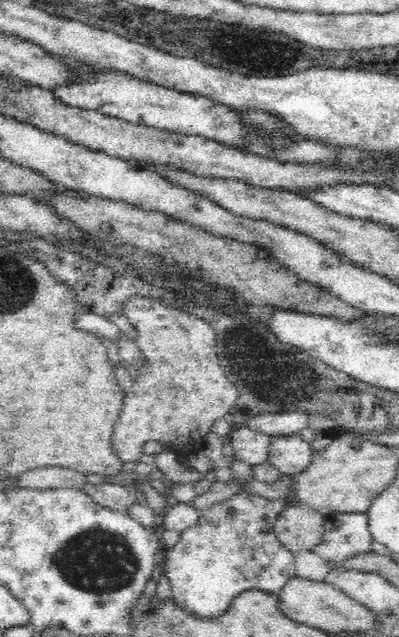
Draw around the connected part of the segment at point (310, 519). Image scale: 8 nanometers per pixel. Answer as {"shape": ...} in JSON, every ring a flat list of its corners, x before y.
{"shape":[[302,504,286,505,275,522,278,540,290,552,313,550,325,535,324,512]]}

